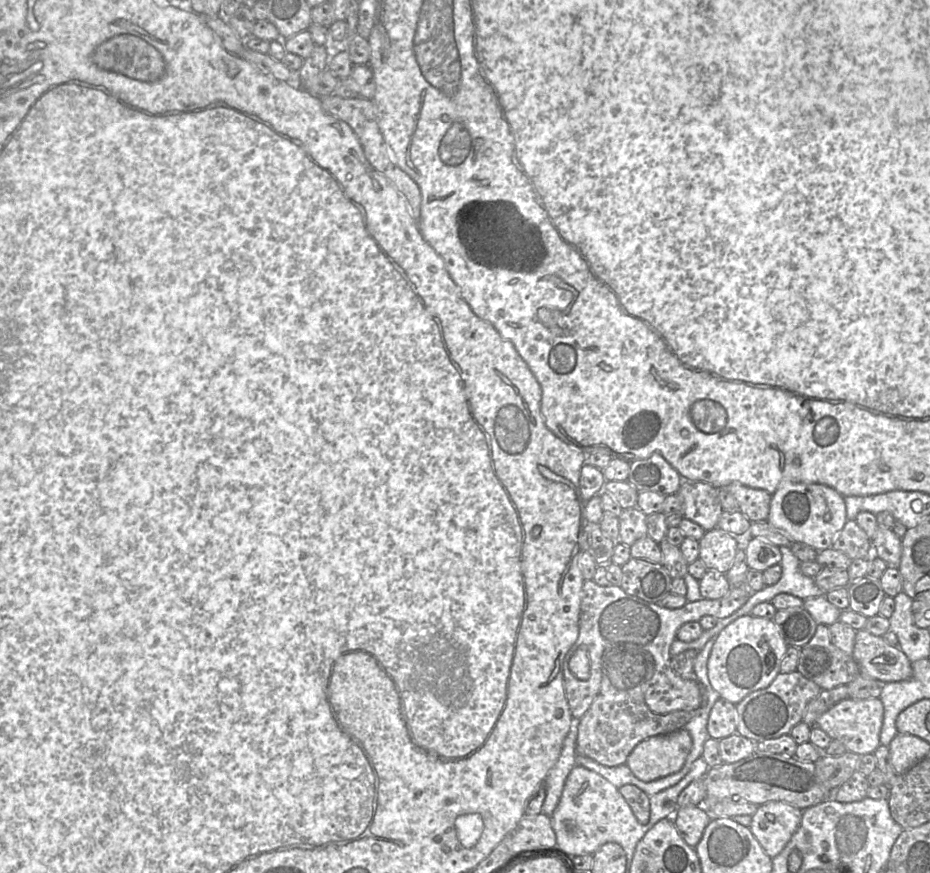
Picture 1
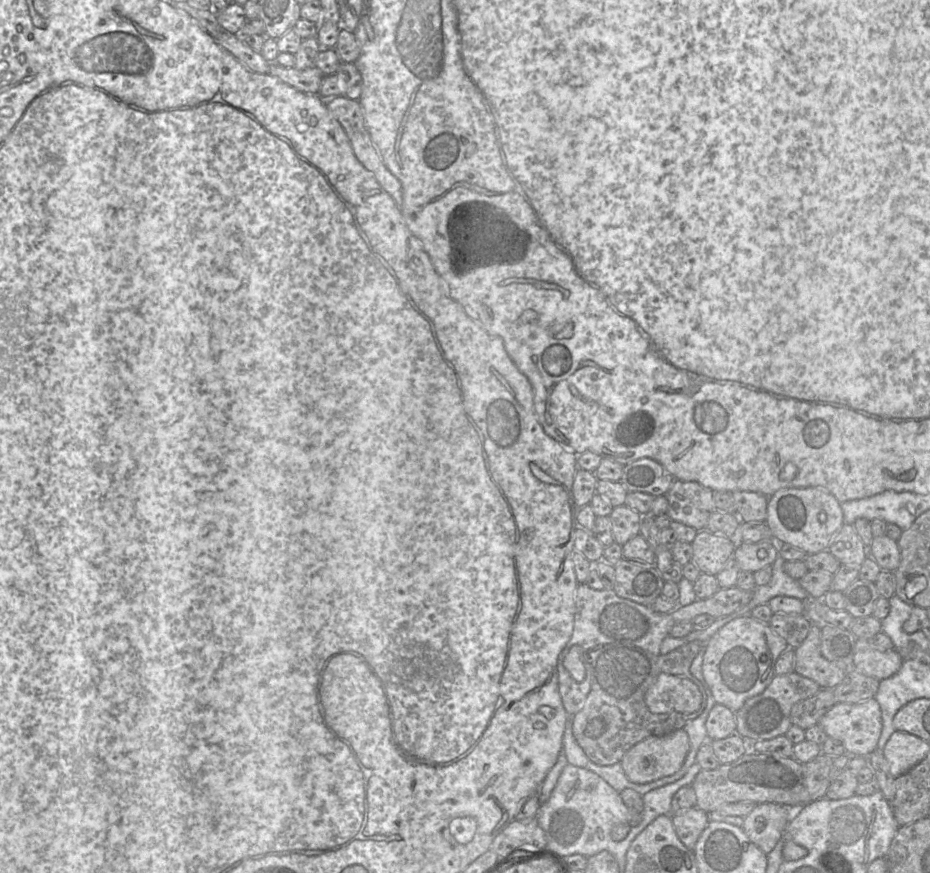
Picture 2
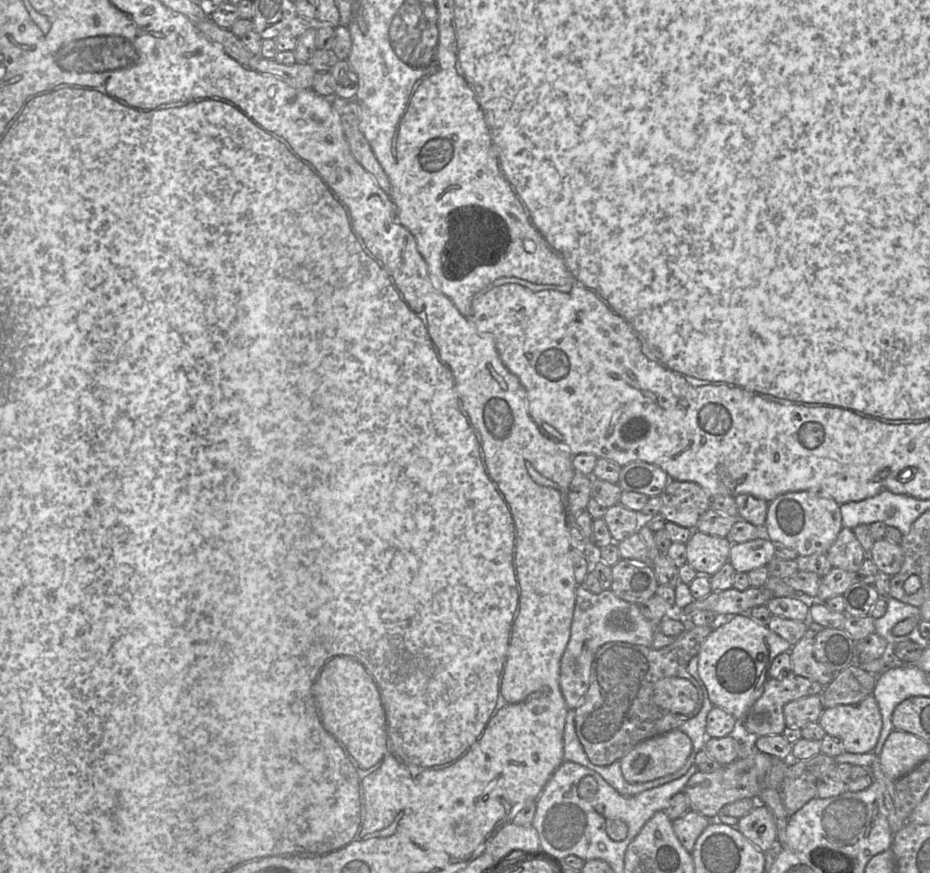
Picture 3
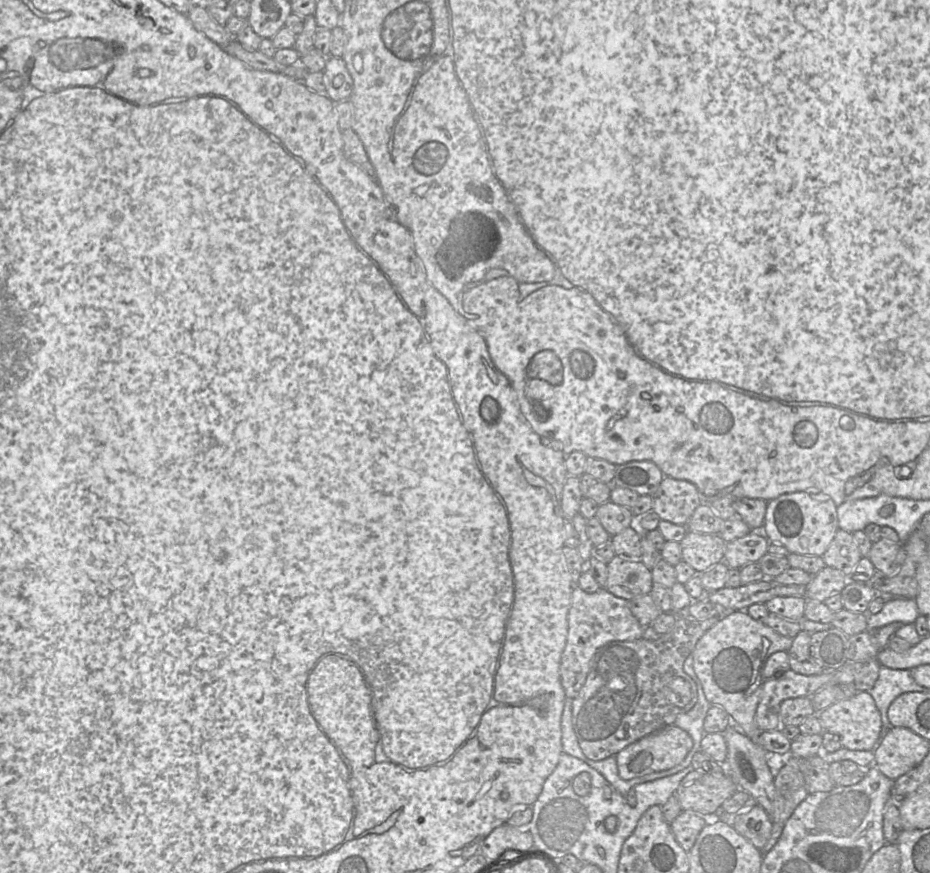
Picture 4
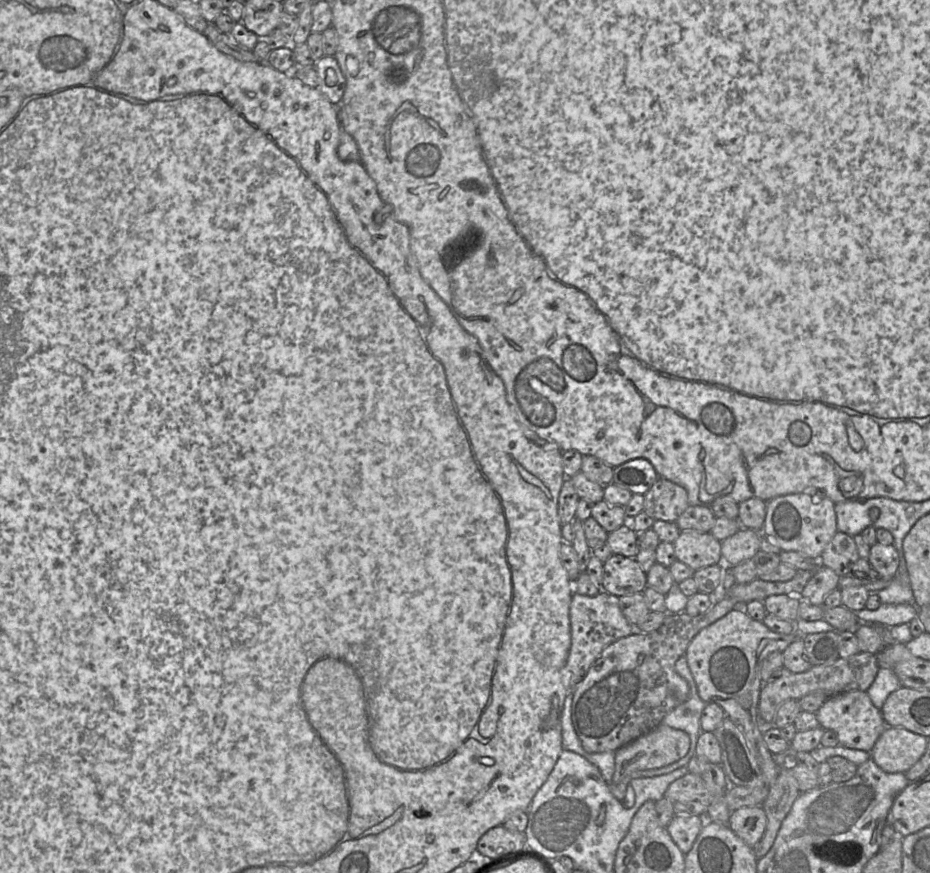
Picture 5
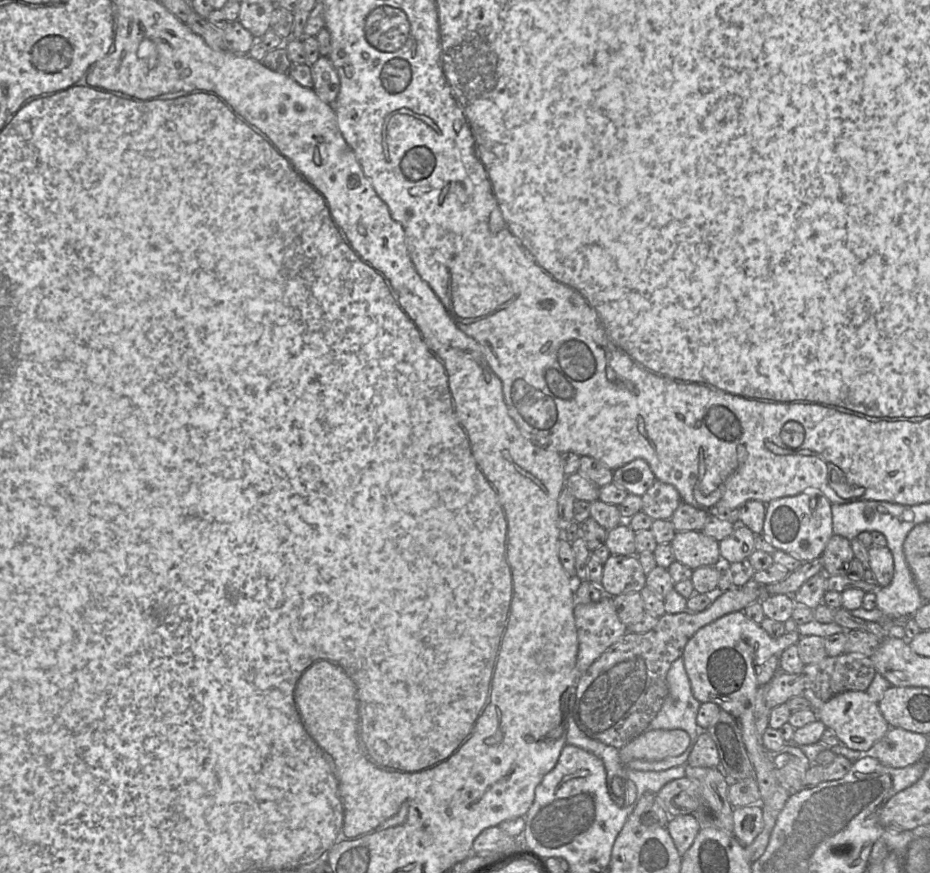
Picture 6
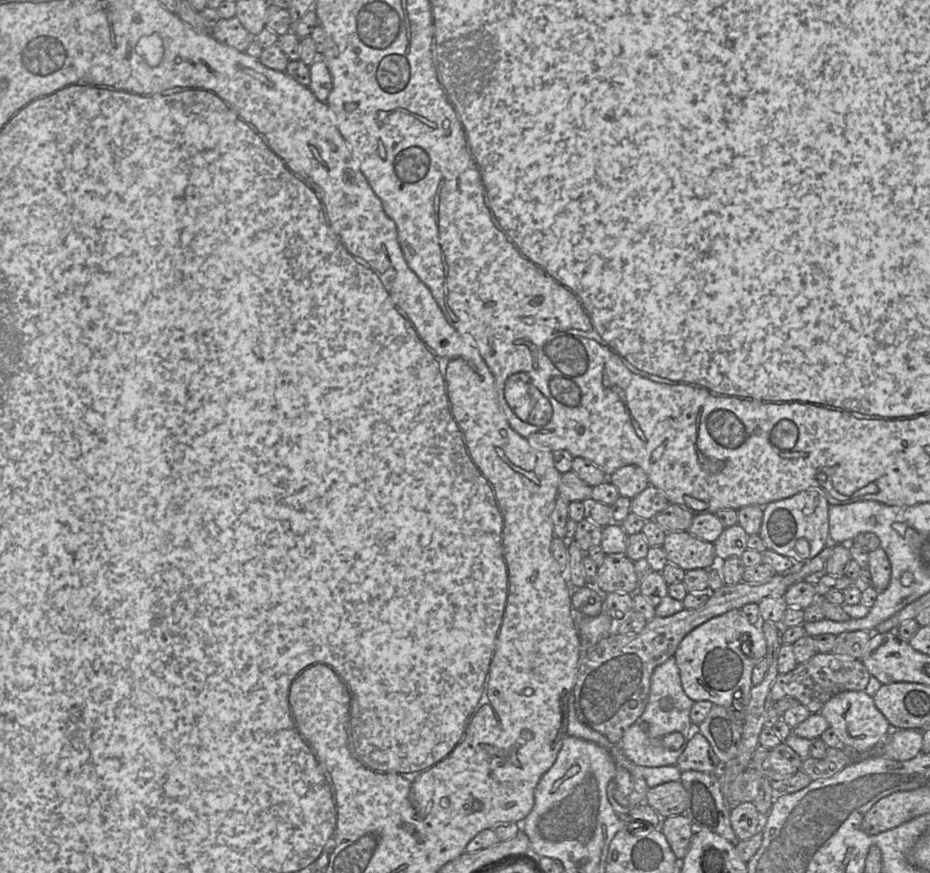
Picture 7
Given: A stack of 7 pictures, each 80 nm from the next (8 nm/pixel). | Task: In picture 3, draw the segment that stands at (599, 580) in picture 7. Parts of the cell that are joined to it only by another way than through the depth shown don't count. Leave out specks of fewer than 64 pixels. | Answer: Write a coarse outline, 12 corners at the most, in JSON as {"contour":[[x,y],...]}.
{"contour":[[620,559],[609,589],[642,604],[658,586],[652,564]]}

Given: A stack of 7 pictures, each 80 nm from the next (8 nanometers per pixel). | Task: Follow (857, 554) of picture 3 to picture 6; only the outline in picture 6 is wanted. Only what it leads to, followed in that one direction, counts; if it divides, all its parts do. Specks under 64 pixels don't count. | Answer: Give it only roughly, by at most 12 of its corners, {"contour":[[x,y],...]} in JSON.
{"contour":[[834,534],[822,554],[826,576],[846,575],[851,541]]}

